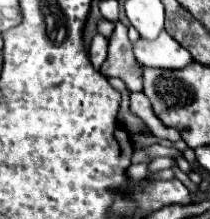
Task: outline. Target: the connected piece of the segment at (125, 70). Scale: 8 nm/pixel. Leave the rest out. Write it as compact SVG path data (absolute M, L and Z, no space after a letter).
M117 20L115 30L109 38L109 56L101 66L101 72L111 78L121 78L131 92L141 92L143 82L141 82L141 66L135 60L133 45L127 38L127 26Z

